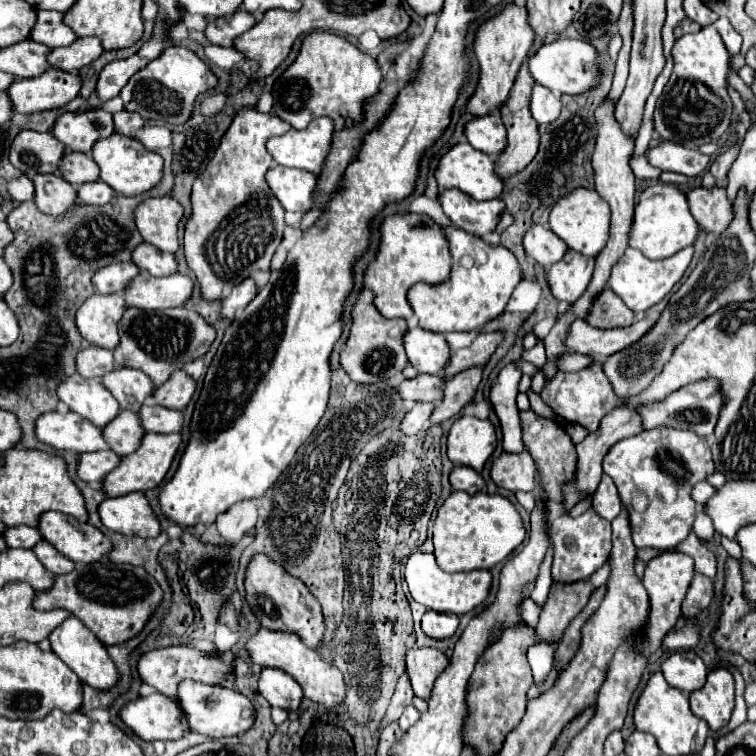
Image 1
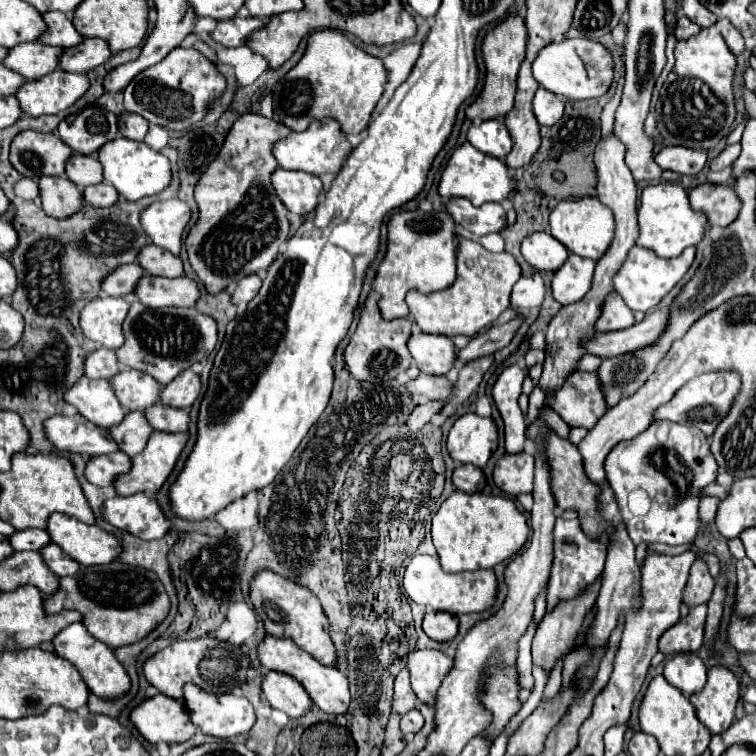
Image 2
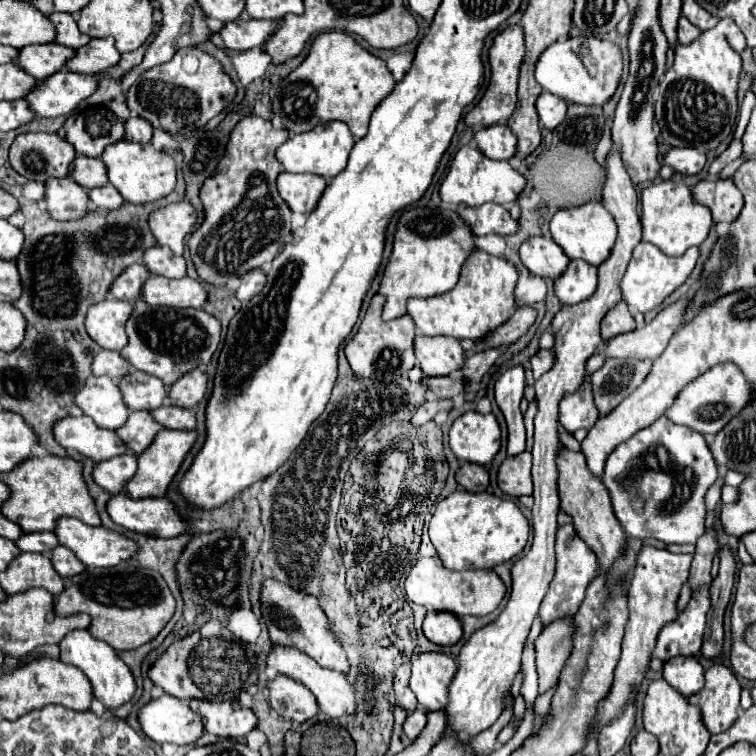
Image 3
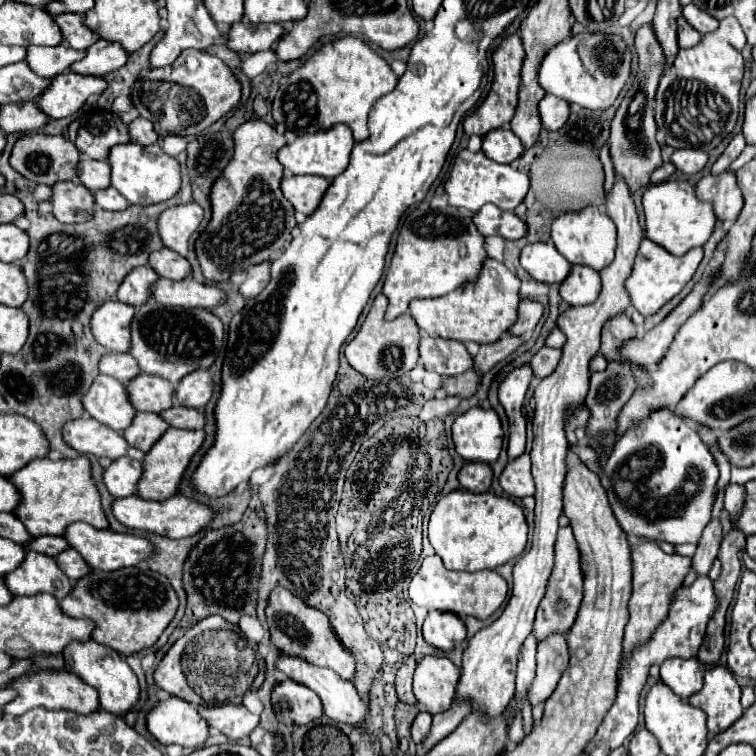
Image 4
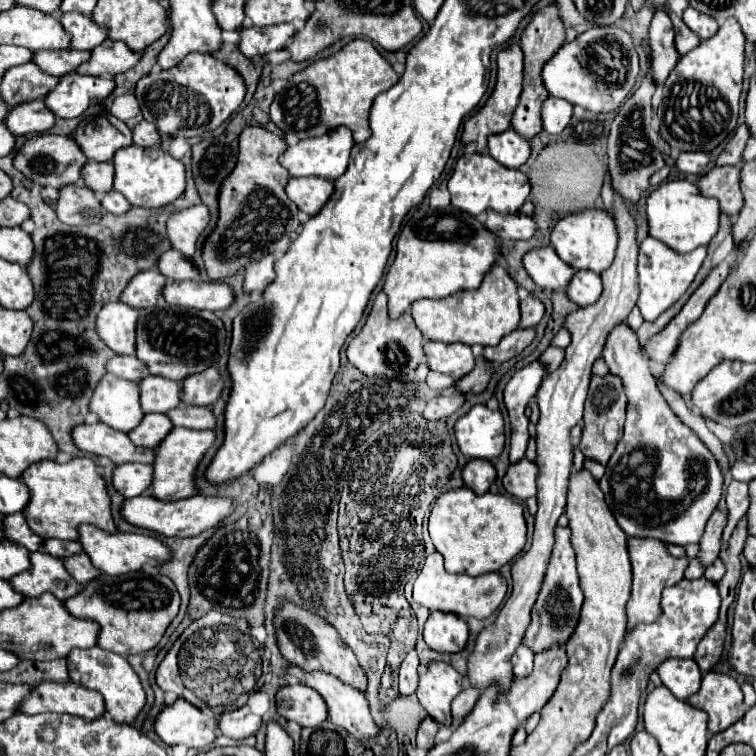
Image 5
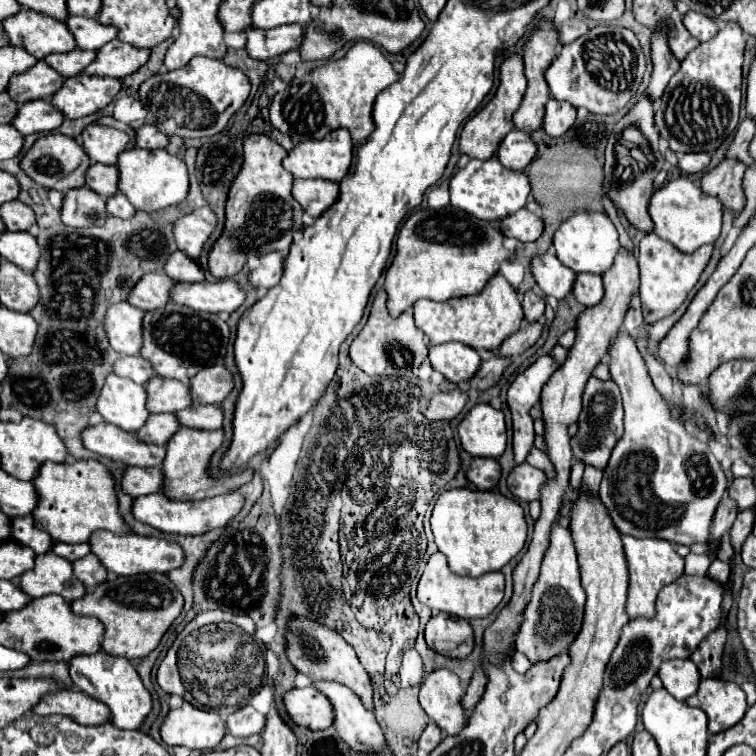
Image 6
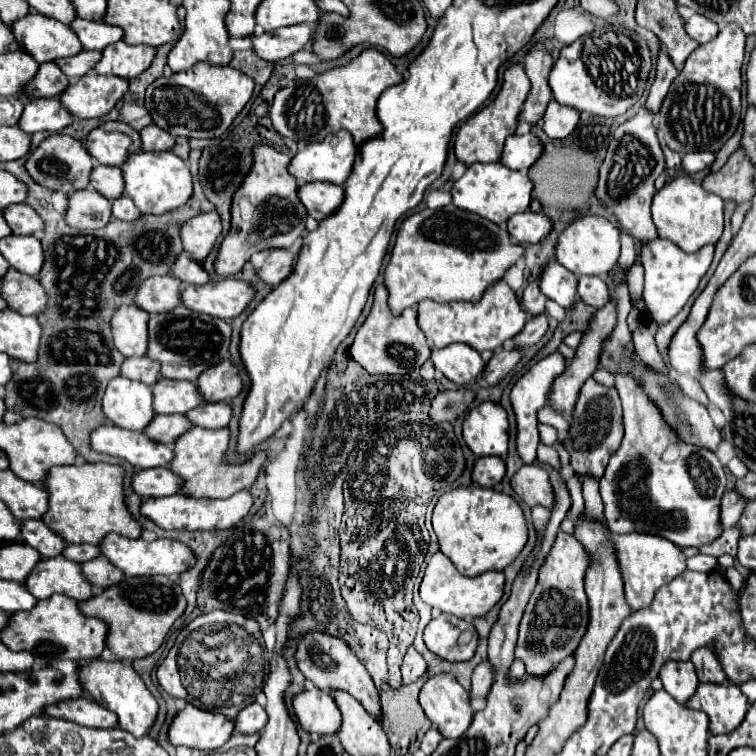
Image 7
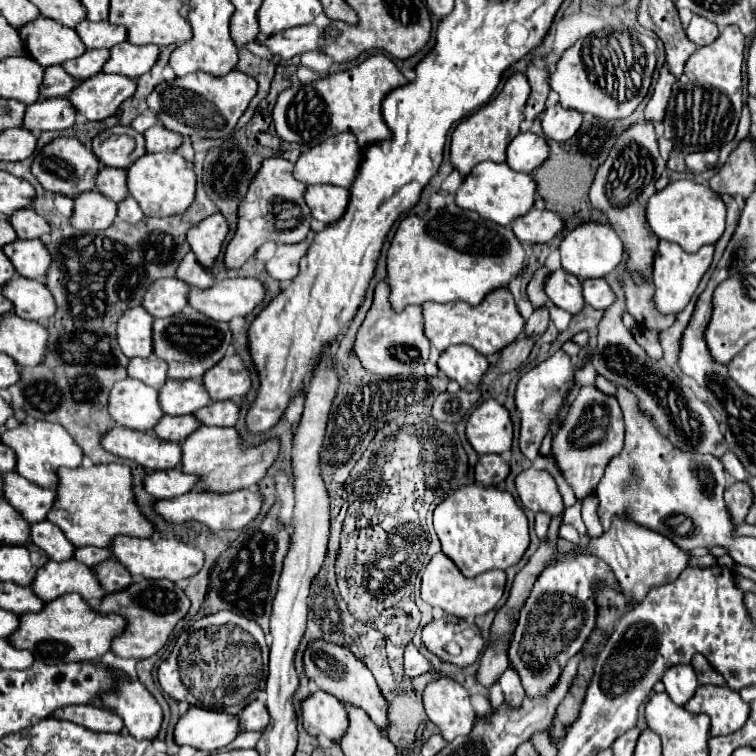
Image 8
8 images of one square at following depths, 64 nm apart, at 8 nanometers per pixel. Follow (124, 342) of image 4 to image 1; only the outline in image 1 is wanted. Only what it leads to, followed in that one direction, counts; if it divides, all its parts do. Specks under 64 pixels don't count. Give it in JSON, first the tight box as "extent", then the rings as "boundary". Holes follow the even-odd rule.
{"extent":[76,294,124,350],"boundary":[[[94,294],[76,312],[76,326],[90,344],[114,350],[120,342],[118,322],[124,310],[122,294]]]}

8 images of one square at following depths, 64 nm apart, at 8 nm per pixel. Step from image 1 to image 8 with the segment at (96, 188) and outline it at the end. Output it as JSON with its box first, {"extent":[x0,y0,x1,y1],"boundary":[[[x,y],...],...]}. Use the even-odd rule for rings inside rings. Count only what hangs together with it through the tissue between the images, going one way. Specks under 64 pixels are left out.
{"extent":[118,196,146,224],"boundary":[[[128,196],[124,202],[118,204],[118,218],[124,220],[124,222],[130,222],[130,224],[138,224],[138,222],[144,220],[146,216],[144,216],[144,212],[140,210],[138,202],[136,202],[132,196]]]}

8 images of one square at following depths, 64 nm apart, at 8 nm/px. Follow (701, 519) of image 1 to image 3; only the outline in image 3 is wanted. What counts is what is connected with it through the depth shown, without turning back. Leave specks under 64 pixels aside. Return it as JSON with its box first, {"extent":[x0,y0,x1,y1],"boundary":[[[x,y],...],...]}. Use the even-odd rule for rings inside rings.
{"extent":[706,472,724,510],"boundary":[[[724,472],[720,474],[720,478],[712,484],[712,488],[710,488],[710,490],[708,490],[708,494],[706,494],[706,504],[708,504],[708,510],[716,508],[716,504],[720,502],[720,490],[722,490],[722,486],[724,486]]]}

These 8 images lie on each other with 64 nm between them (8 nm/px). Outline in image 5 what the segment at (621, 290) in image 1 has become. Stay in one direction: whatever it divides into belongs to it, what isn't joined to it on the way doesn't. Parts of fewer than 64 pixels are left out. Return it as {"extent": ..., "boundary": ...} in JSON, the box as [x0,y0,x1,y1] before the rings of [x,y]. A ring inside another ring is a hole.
{"extent":[638,236,706,322],"boundary":[[[646,236],[642,240],[640,252],[638,252],[638,286],[640,286],[638,308],[644,316],[644,320],[648,320],[648,322],[656,320],[662,312],[666,312],[672,304],[676,304],[680,300],[680,296],[694,282],[704,258],[706,258],[706,246],[700,246],[688,254],[678,254],[672,248],[668,248],[664,242],[660,242],[652,236]]]}

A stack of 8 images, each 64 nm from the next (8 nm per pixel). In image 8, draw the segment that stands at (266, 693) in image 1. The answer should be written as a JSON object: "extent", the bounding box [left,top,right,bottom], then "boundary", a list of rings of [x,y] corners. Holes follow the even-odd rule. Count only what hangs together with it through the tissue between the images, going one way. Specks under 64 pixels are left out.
{"extent":[302,692,348,742],"boundary":[[[316,692],[302,702],[304,730],[312,736],[326,736],[334,742],[348,730],[346,708],[328,692]]]}

